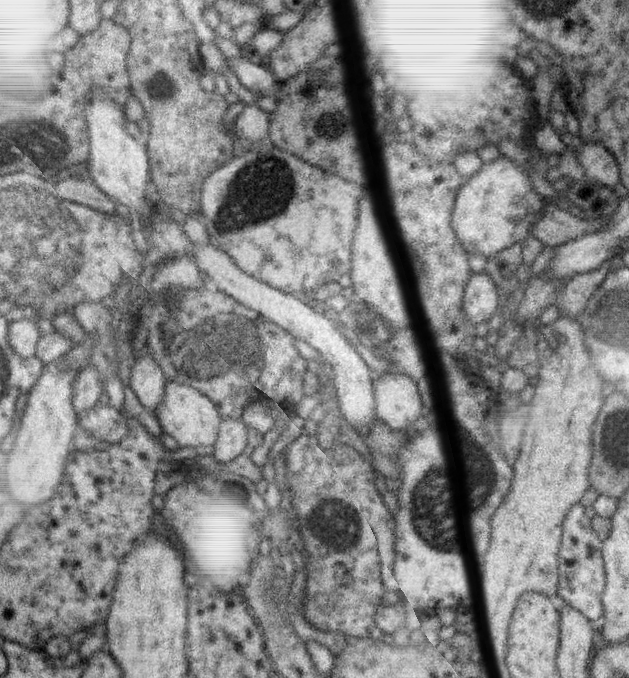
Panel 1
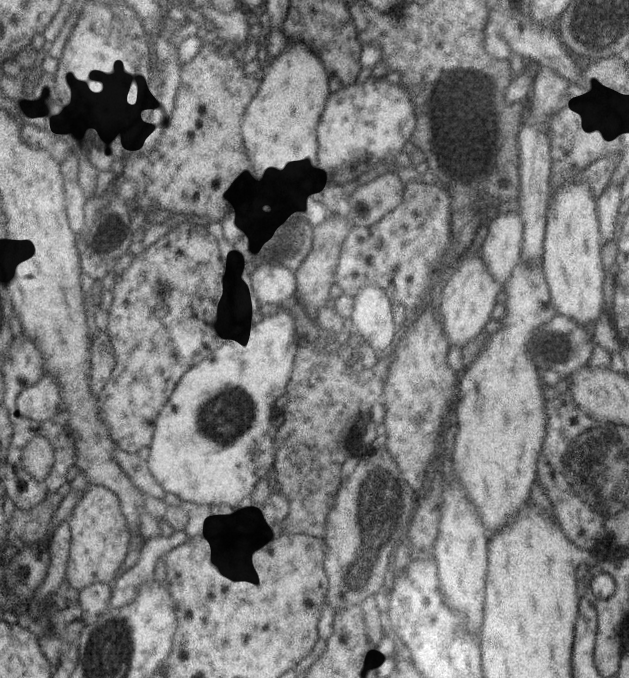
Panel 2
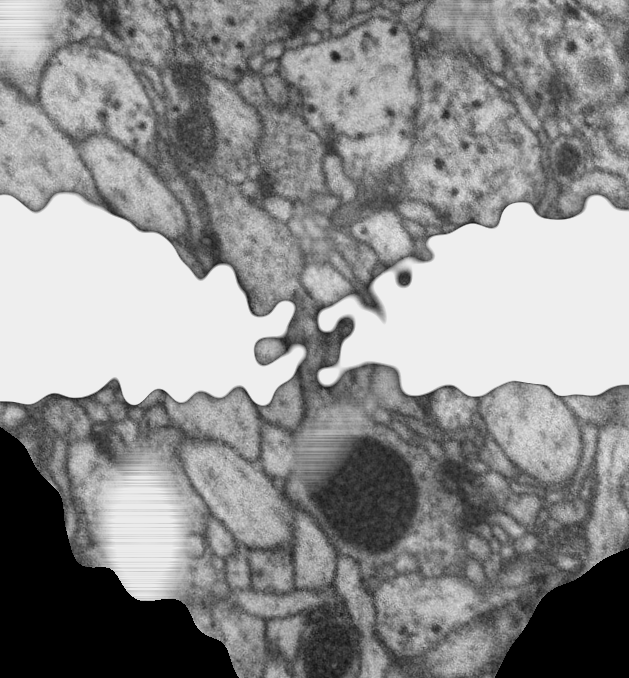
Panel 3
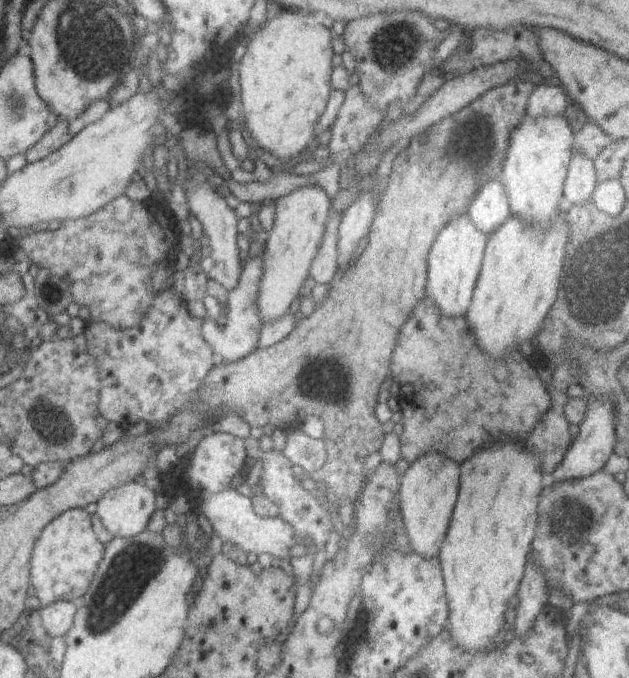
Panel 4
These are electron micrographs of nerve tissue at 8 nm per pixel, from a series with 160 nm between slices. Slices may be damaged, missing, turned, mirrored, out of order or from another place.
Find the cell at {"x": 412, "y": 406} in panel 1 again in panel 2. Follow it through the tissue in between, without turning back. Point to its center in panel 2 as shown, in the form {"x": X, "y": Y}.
{"x": 274, "y": 285}

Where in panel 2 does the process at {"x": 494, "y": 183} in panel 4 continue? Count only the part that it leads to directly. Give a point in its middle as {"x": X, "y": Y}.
{"x": 503, "y": 245}

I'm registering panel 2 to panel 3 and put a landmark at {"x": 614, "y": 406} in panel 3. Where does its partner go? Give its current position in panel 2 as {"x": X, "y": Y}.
{"x": 225, "y": 33}

